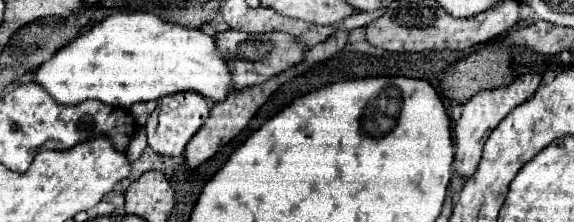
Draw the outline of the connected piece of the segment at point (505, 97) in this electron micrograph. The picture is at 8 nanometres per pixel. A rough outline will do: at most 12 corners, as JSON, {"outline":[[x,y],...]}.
{"outline":[[524,75],[478,91],[454,125],[456,171],[470,177],[492,129],[542,83]]}

